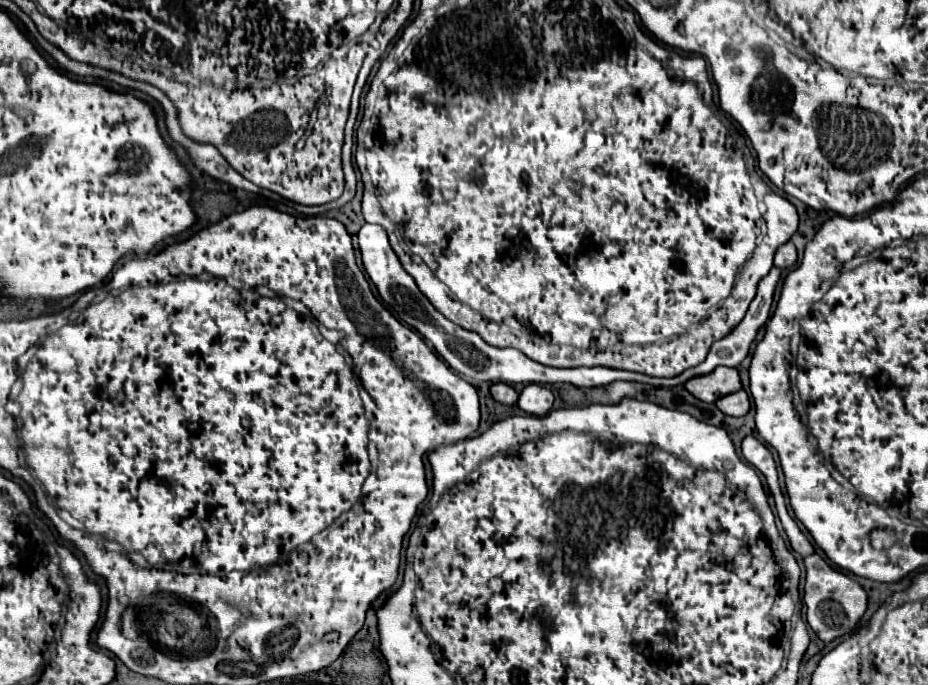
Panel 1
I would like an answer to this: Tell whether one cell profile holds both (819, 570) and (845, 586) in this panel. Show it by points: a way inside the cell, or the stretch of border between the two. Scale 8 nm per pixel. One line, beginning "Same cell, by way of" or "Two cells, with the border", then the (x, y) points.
Same cell, by way of (832, 576)

